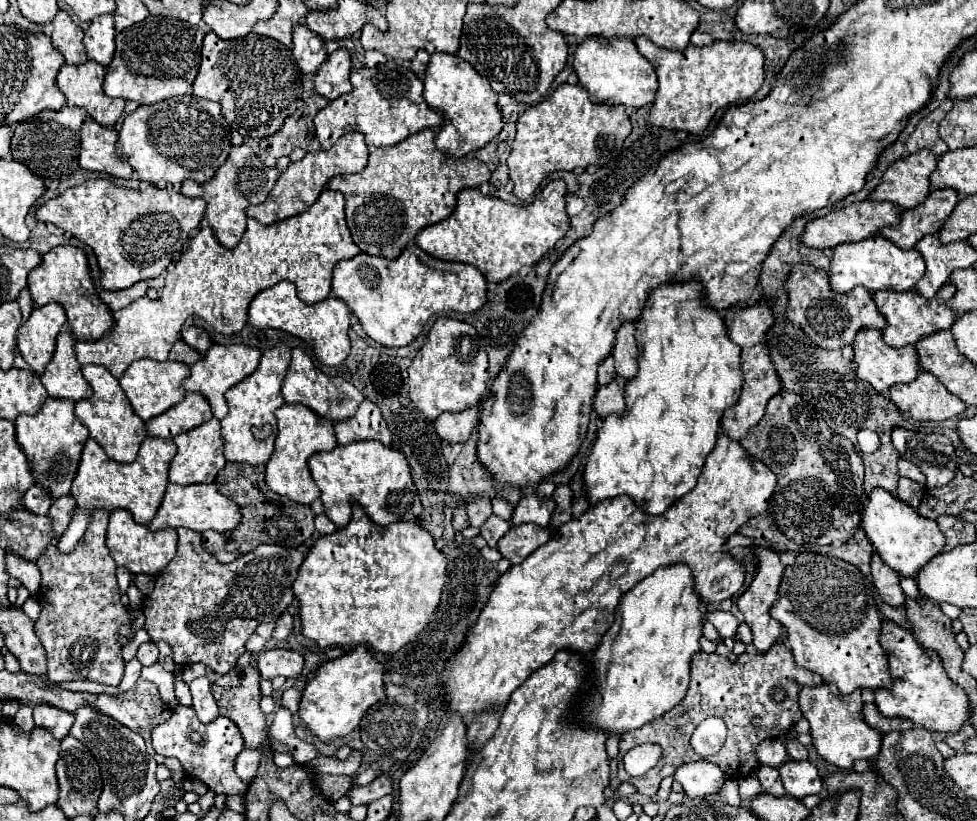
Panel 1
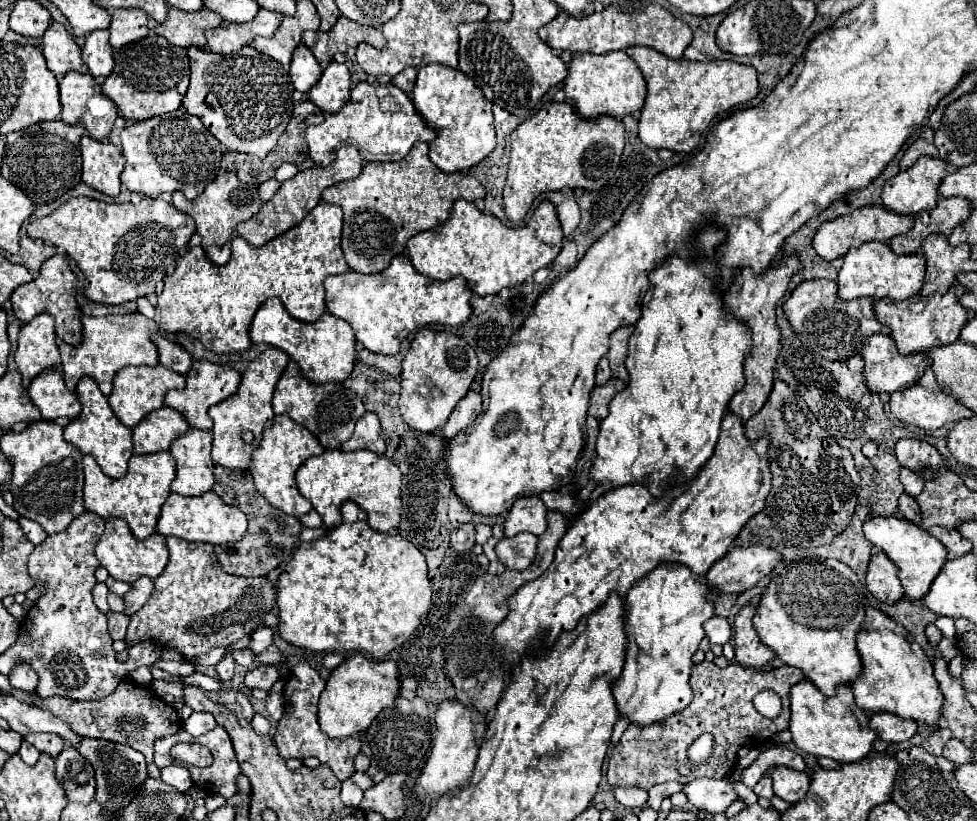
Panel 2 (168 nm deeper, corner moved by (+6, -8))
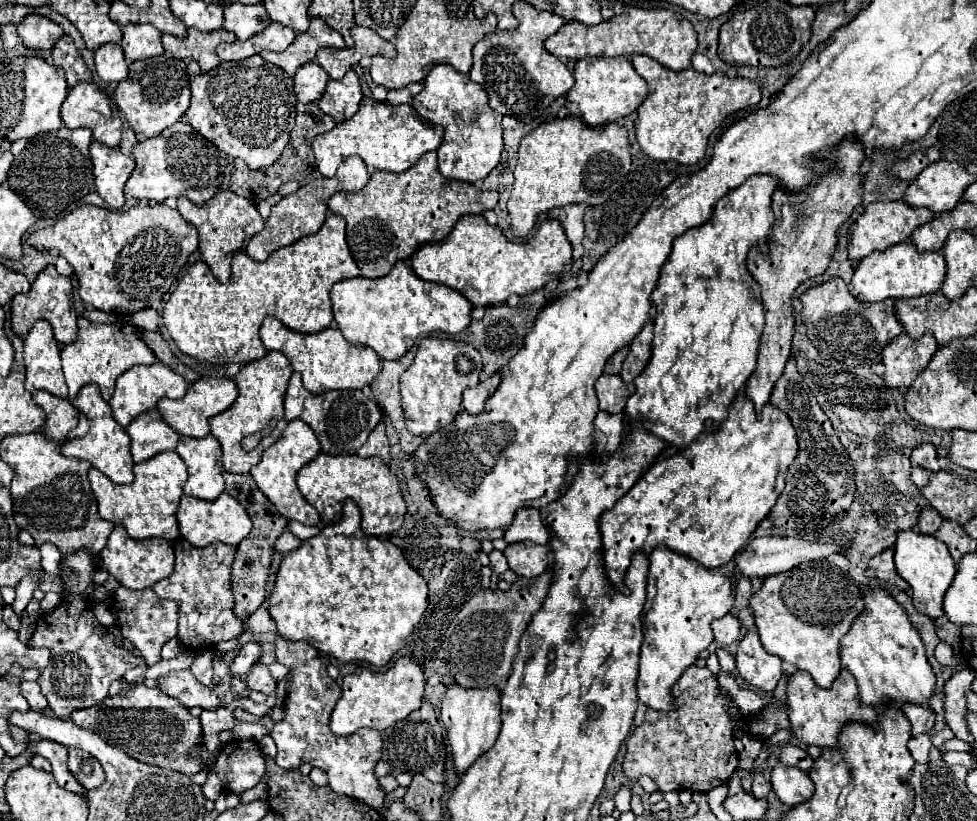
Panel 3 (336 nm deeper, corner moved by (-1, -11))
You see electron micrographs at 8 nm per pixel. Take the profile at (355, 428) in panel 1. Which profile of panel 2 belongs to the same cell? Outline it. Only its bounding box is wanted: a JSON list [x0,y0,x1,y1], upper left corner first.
[341,411,385,455]

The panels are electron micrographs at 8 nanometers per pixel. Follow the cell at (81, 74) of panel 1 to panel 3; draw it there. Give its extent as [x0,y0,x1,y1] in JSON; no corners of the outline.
[60,82,122,148]

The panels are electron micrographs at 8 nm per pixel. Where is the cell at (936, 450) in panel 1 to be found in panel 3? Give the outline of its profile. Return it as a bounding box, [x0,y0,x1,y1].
[912,444,940,472]

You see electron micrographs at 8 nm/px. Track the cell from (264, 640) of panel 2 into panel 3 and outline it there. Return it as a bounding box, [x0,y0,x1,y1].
[230,642,262,676]

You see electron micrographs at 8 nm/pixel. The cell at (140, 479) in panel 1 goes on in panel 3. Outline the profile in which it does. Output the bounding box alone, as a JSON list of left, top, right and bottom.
[88,450,186,540]

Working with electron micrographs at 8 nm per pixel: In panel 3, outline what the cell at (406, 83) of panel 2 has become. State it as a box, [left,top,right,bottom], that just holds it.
[386,82,424,106]

